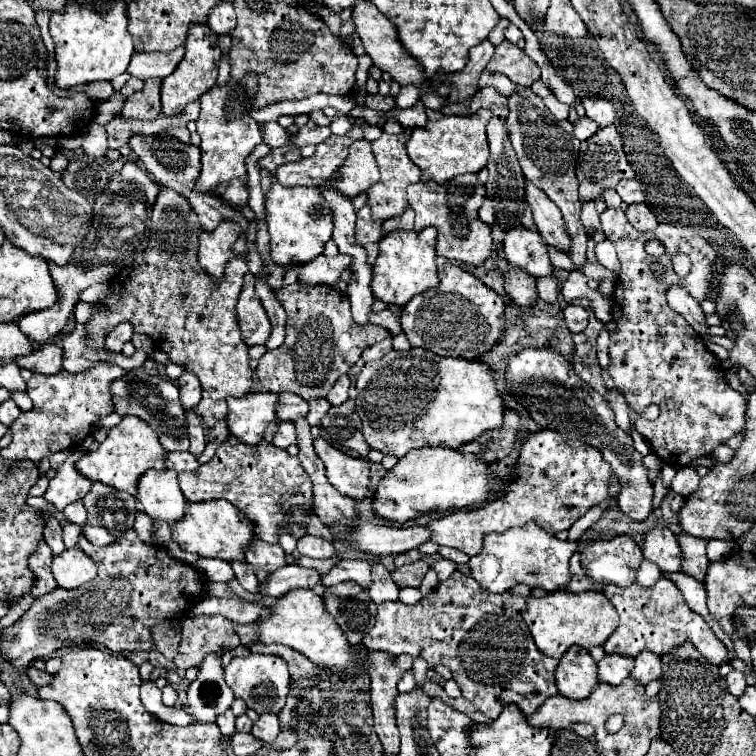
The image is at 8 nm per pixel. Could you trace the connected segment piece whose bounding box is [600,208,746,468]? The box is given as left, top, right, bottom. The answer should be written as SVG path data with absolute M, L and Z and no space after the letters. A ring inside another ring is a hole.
M608 208L602 212L600 220L606 238L614 244L622 264L612 294L612 316L618 328L610 332L608 374L634 412L632 428L644 436L652 452L664 464L684 468L728 442L734 434L742 432L746 424L746 400L726 384L720 360L706 348L694 328L686 324L684 316L678 316L678 312L666 304L666 288L670 288L670 284L686 288L694 300L704 302L716 278L718 252L690 226L660 224L652 232L638 232L620 208ZM652 238L664 246L662 256L650 256L646 252L646 242ZM676 254L686 254L692 262L692 268L684 278L676 276L672 268L672 258ZM652 262L660 262L666 268L662 282L654 280L650 274ZM650 404L660 408L656 420L642 418L642 412Z

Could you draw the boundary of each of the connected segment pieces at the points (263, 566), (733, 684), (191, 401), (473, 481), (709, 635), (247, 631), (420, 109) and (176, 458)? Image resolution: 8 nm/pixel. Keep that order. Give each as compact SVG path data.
M254 540L254 544L246 548L246 562L254 568L254 572L276 572L278 568L284 568L288 564L286 554L278 544L266 544L262 540Z
M732 670L732 672L726 676L726 684L728 684L728 692L730 692L732 696L740 696L740 694L744 692L744 688L746 688L744 674Z
M184 372L178 378L178 388L180 388L180 402L182 402L184 410L196 408L196 404L200 402L200 396L202 396L202 388L200 388L200 380L194 376L194 372Z
M444 444L438 446L426 446L426 448L418 448L418 450L410 450L404 458L400 458L400 462L388 470L388 474L382 478L382 482L378 484L378 492L374 494L374 512L382 518L388 520L398 520L398 522L406 522L406 520L414 520L420 514L428 512L428 510L452 510L452 508L470 508L470 506L482 506L492 494L496 494L496 474L490 470L492 464L484 462L478 458L478 454L466 454L454 448L446 448Z
M660 576L658 582L650 588L644 588L636 582L628 588L606 584L604 594L608 596L608 600L616 606L616 610L620 614L618 628L612 632L612 636L602 646L606 654L620 654L620 656L634 658L642 650L650 650L650 652L662 656L662 654L670 652L672 648L676 648L678 644L692 642L698 648L698 652L708 658L710 664L720 666L720 664L728 662L726 644L712 632L708 622L686 604L680 588L666 576Z
M254 622L254 624L246 624L246 626L240 626L240 624L234 624L234 626L236 626L236 632L240 634L242 644L260 642L260 638L258 638L258 622Z
M418 100L414 106L410 108L396 108L396 110L390 110L386 112L386 118L394 118L398 120L404 128L416 128L416 126L422 126L428 122L428 116L426 116L426 106L422 104L422 100Z
M192 452L168 454L166 468L168 468L168 470L174 470L174 472L180 472L180 470L192 472L192 470L196 470L196 468L198 468L198 458L196 458Z

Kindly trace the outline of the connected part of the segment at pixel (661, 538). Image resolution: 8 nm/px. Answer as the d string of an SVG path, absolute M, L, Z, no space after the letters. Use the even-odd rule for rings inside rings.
M654 528L654 532L646 532L642 540L642 556L660 566L662 572L678 572L680 570L680 546L676 536L668 528Z

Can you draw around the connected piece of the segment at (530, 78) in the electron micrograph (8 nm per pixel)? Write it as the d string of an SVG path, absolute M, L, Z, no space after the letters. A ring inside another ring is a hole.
M504 40L496 48L496 54L488 62L486 70L506 74L512 82L522 84L526 88L530 88L530 84L540 78L540 66L532 58L528 58L524 50L510 44L508 40Z

